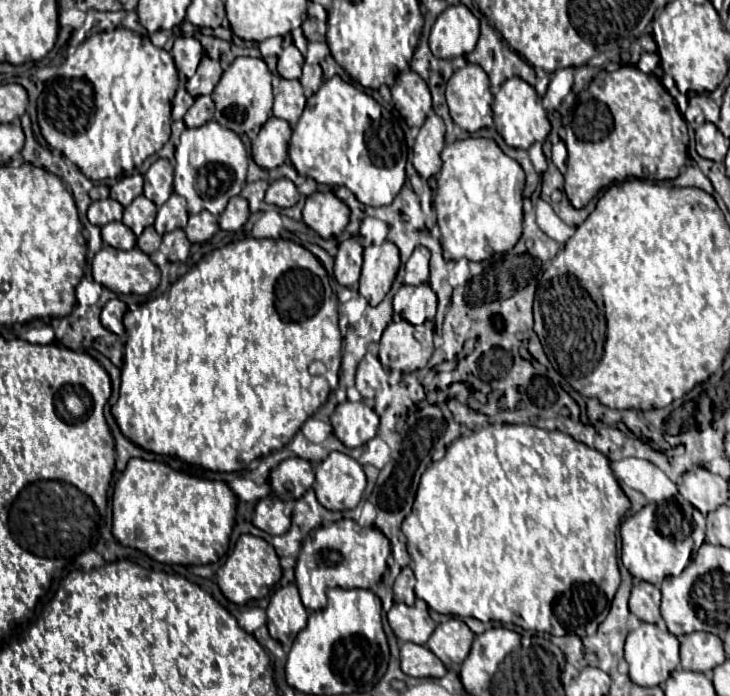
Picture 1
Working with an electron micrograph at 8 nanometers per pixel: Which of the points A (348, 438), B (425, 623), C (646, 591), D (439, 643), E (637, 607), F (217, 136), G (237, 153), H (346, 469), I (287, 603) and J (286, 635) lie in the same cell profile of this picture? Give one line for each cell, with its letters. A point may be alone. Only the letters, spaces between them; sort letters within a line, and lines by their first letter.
A
B
C E
D
F G
H
I J

